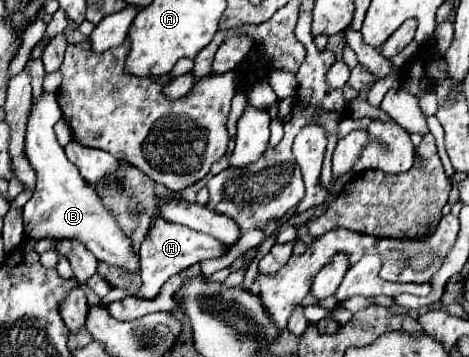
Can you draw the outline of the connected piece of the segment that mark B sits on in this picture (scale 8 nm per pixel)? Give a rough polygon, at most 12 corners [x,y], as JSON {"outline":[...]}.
{"outline":[[54,94],[34,100],[26,156],[36,170],[24,234],[72,238],[98,262],[140,256],[58,144]]}

